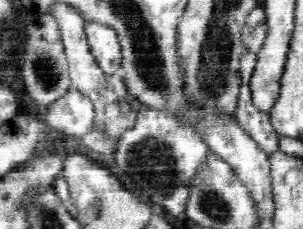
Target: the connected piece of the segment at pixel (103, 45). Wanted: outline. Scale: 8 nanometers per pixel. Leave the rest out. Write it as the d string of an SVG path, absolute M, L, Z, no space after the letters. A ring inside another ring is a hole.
M89 21L84 28L98 66L107 76L119 74L122 53L116 30L111 25L101 25L99 21Z

